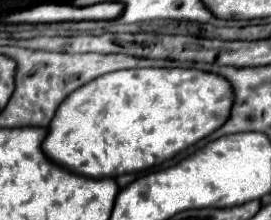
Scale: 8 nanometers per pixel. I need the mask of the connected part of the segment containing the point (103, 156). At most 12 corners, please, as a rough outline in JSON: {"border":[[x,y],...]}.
{"border":[[199,69],[113,71],[57,109],[43,151],[85,177],[145,171],[219,129]]}

